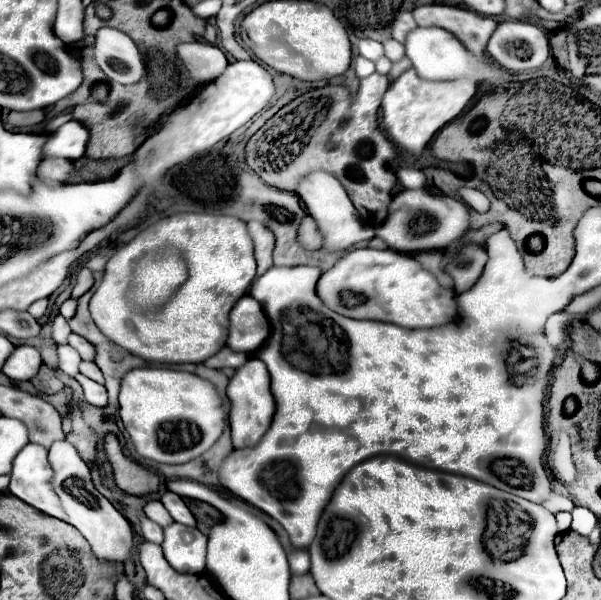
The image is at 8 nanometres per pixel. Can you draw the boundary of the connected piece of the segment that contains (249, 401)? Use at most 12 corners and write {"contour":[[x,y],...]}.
{"contour":[[250,359],[230,379],[236,449],[260,443],[276,405],[270,375]]}

